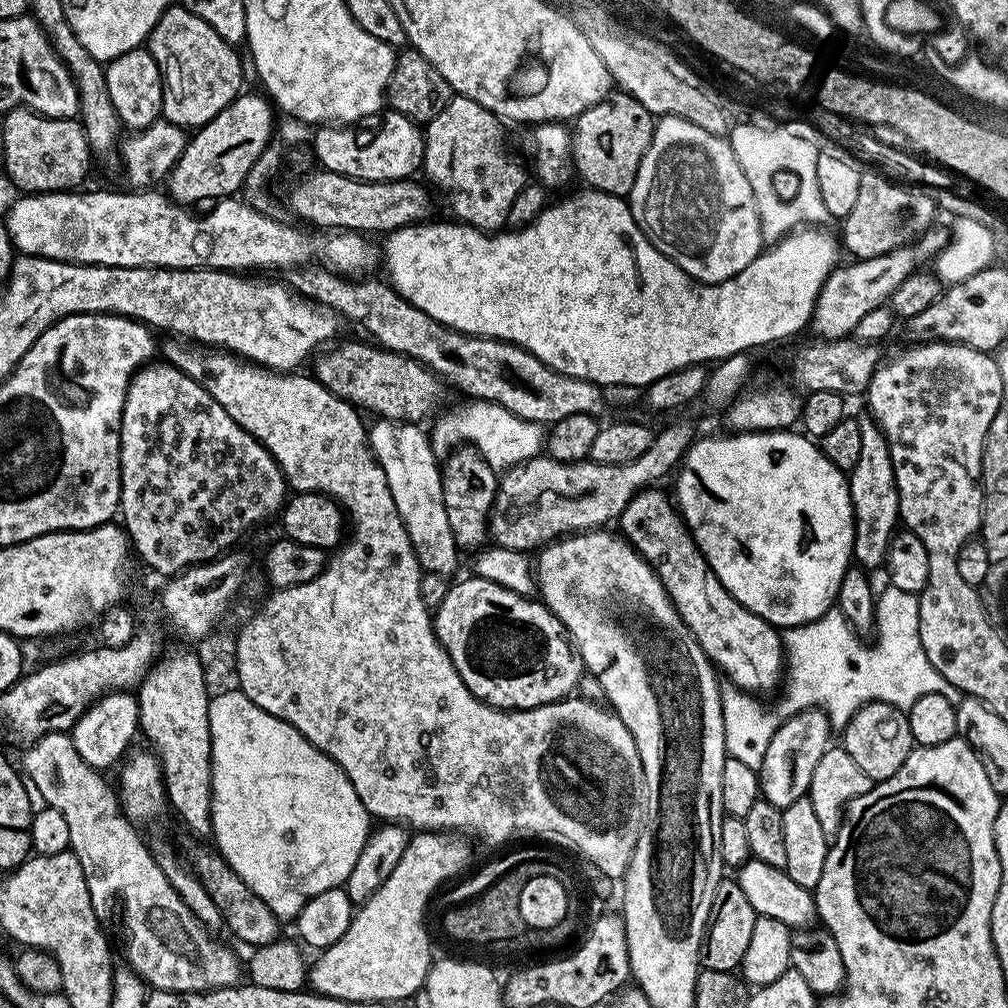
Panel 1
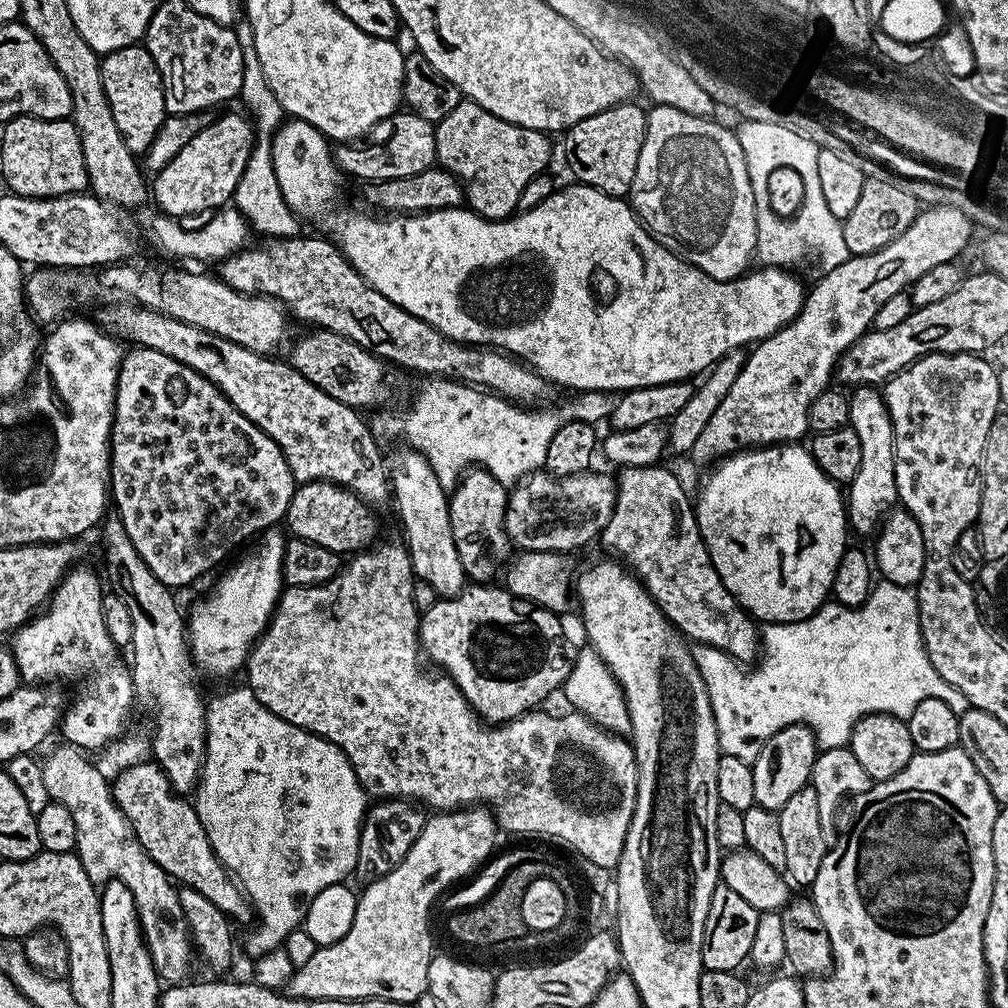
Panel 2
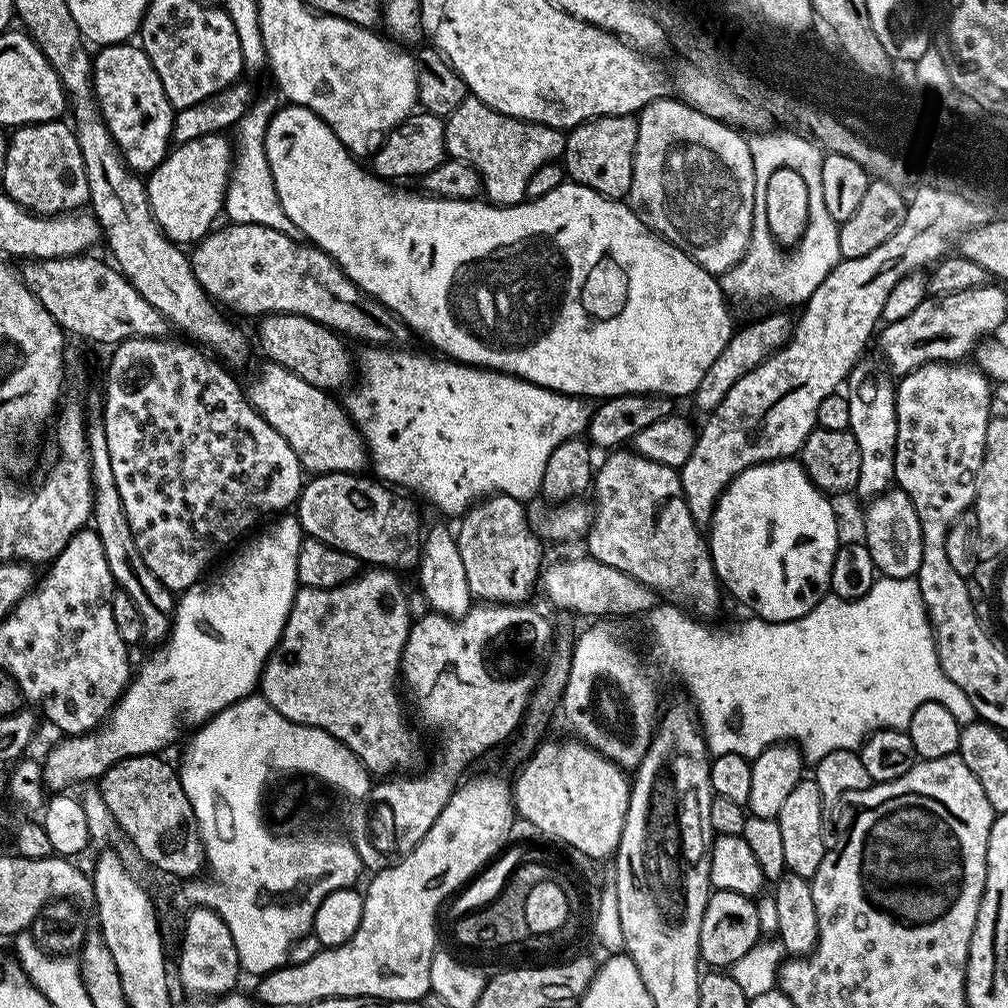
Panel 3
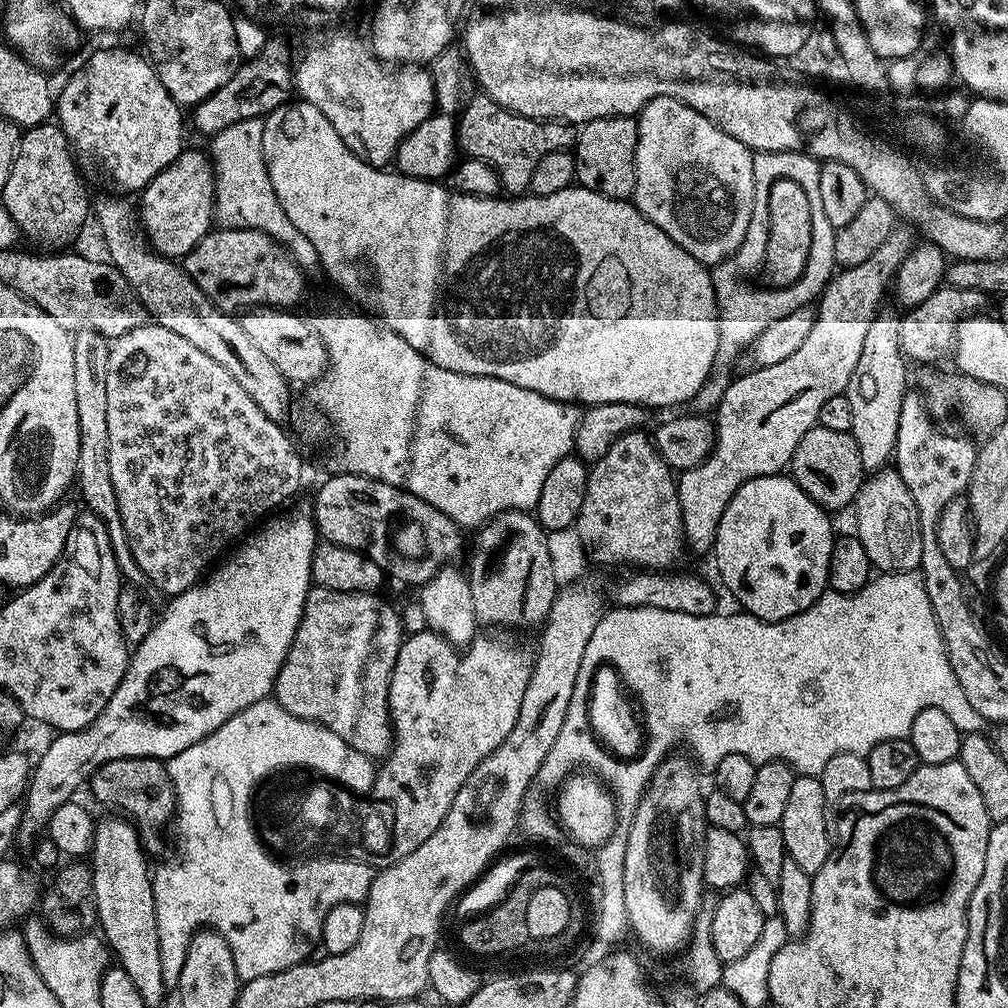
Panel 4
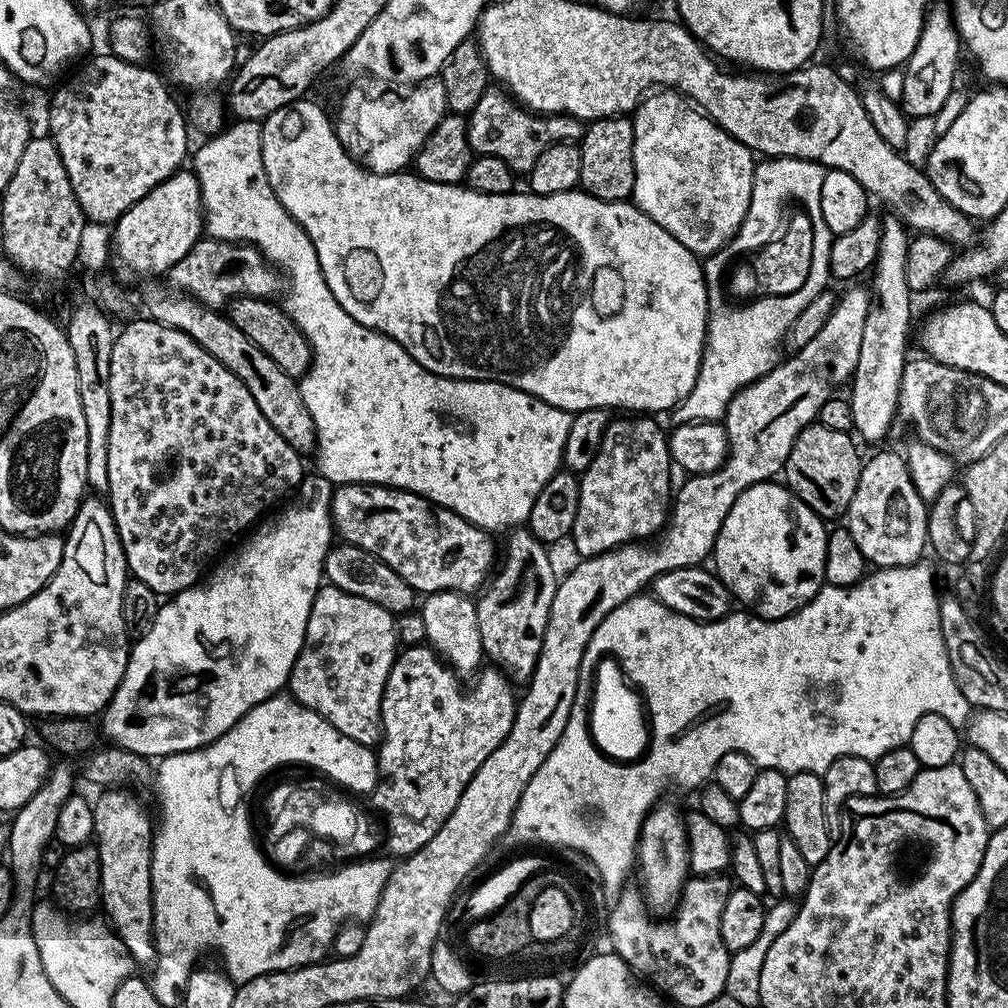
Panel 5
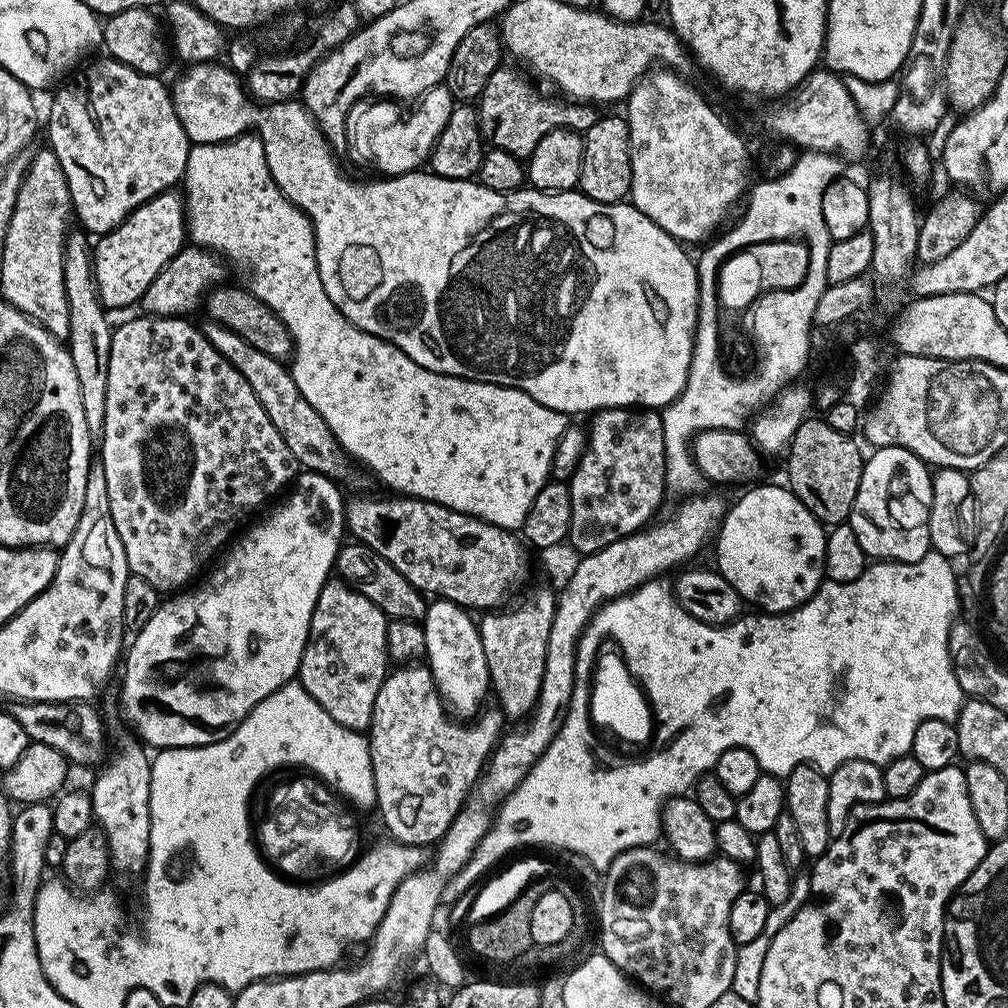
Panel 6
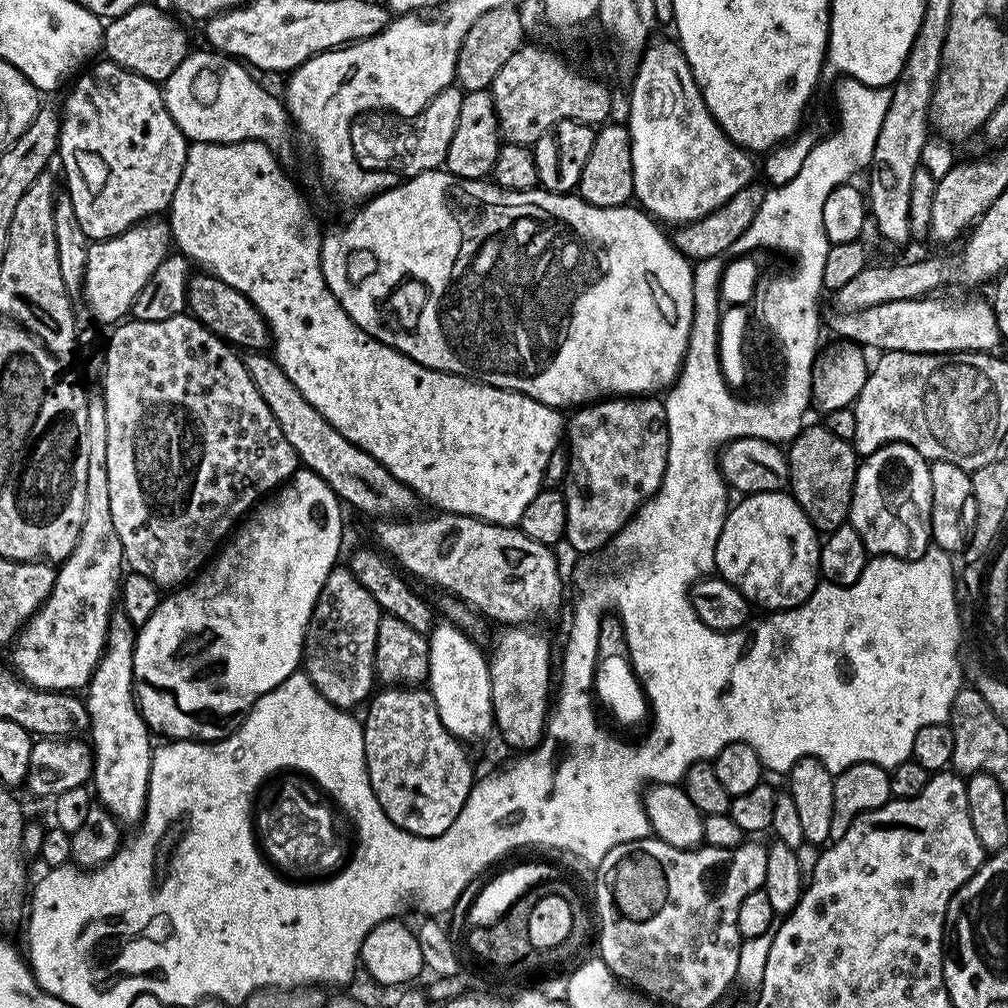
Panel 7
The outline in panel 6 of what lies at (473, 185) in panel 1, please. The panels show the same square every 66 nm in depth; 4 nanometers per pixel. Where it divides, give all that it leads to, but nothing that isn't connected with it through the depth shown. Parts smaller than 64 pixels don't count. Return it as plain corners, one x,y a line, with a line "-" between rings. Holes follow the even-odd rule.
507,66
496,68
494,74
490,74
490,82
486,82
480,95
478,101
480,135
485,141
490,142
491,147
527,158
534,154
534,146
538,146
538,142
542,142
542,138
546,138
550,130
570,128
583,134
590,130
590,126
594,126
598,112
593,105
565,102
563,99
551,100
548,96
539,96
532,89
533,81
523,71
520,72
515,72

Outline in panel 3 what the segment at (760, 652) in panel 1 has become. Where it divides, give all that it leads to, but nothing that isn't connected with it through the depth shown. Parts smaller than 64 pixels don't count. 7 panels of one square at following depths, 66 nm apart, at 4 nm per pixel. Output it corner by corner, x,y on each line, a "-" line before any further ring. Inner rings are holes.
612,450
605,456
608,457
601,464
599,461
594,472
596,504
594,503
592,524
586,537
587,555
606,566
614,566
614,570
622,570
638,578
638,582
651,588
657,597
665,596
668,599
665,601
673,605
689,604
697,617
708,618
704,616
714,615
720,608
722,585
716,578
712,551
708,549
705,533
690,514
679,471
640,456
634,450

